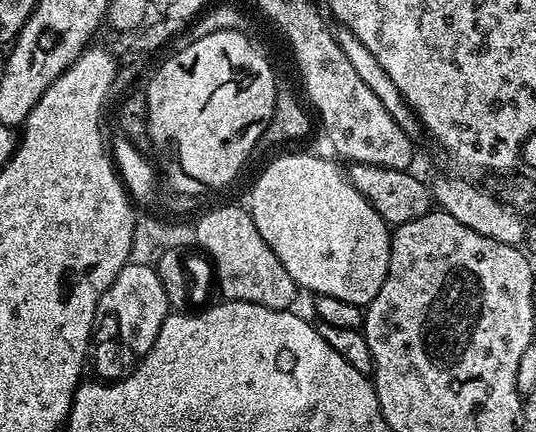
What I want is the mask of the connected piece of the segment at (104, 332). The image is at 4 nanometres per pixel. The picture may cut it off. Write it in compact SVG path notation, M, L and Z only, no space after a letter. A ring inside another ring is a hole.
M131 263L116 275L116 279L104 291L100 303L96 307L94 316L94 328L92 330L92 344L88 354L94 369L99 378L121 379L137 366L139 360L146 356L146 352L154 346L160 335L160 327L170 316L172 310L168 303L168 295L164 295L164 287L158 278L158 270L153 264L138 266Z

